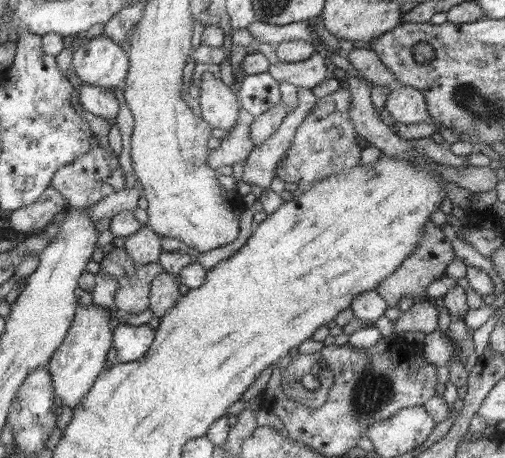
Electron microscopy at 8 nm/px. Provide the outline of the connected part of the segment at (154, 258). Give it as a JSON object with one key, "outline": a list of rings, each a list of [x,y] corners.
{"outline":[[[147,226],[140,227],[136,234],[130,235],[126,239],[124,249],[138,266],[158,262],[158,256],[162,251],[160,237]]]}

